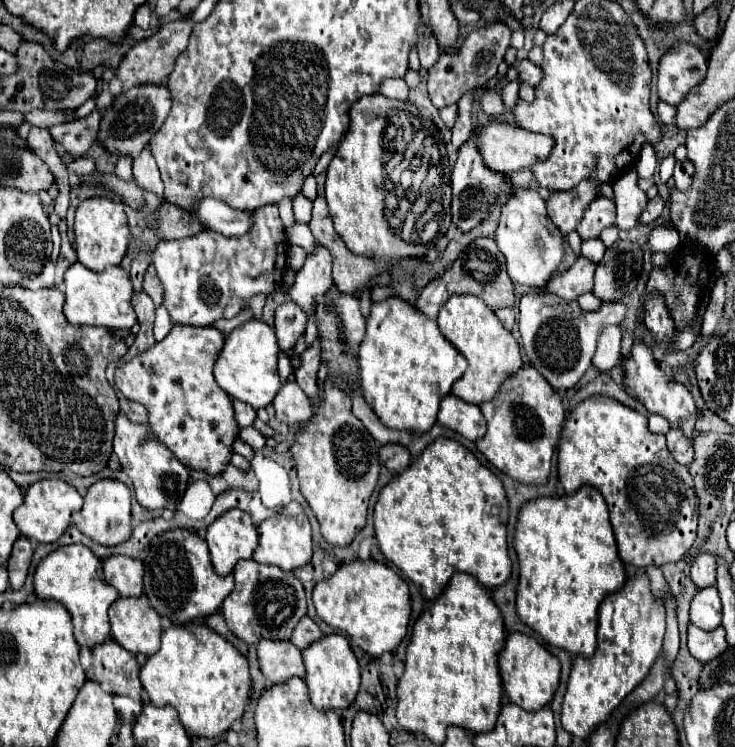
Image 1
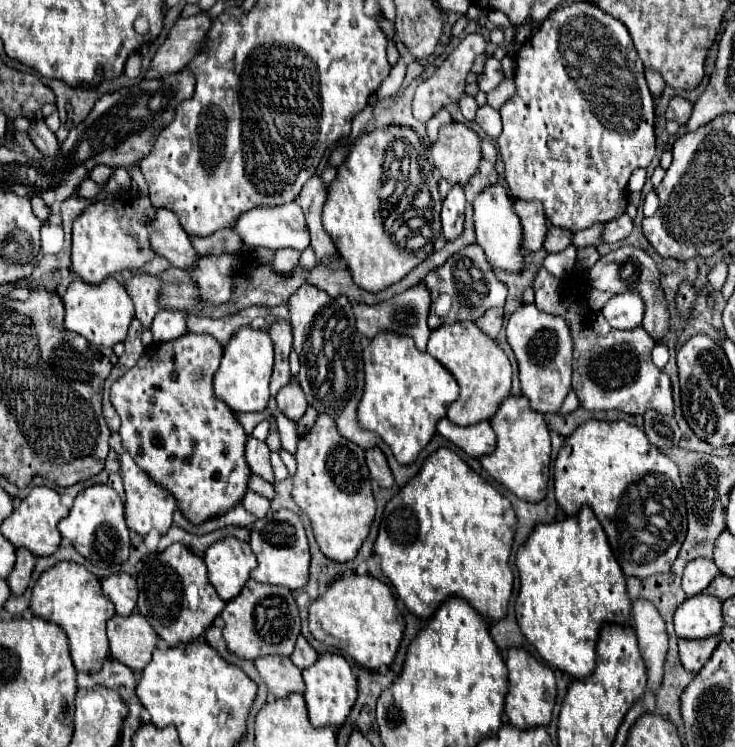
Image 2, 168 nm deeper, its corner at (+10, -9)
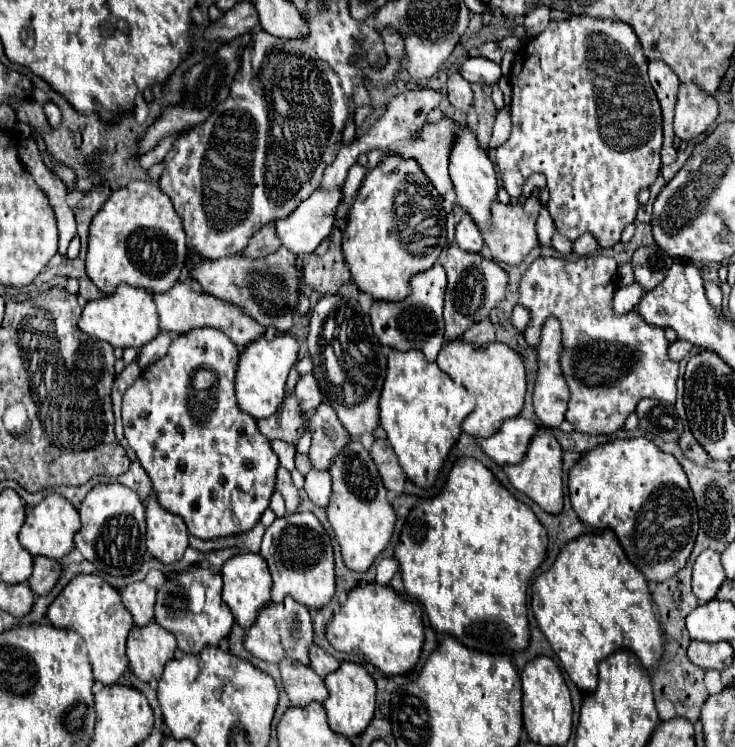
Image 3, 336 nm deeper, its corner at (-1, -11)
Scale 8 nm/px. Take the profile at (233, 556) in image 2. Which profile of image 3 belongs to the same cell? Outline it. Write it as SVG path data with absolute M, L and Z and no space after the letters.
M238 554L230 558L224 568L222 568L222 578L224 578L224 592L222 600L226 606L232 610L236 622L242 628L250 628L256 622L256 616L260 614L260 608L270 604L270 588L272 588L272 578L266 566L266 560L260 554Z

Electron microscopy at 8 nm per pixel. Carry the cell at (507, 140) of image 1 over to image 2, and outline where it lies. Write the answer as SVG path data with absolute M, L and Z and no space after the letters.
M449 124L439 130L439 140L431 146L429 160L439 166L441 176L451 184L467 184L477 174L483 160L481 136L467 124Z

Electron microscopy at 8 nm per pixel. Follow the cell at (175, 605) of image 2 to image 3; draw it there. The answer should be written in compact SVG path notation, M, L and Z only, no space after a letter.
M192 566L180 574L170 574L166 584L158 590L154 620L168 632L172 632L178 640L178 648L186 654L200 654L204 646L218 646L222 638L226 638L232 630L234 616L230 608L222 602L222 576L212 574L206 568Z

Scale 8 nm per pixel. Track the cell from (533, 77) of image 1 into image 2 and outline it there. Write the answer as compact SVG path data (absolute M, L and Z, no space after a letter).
M489 58L485 62L485 70L483 74L479 76L479 88L483 92L491 92L493 88L497 88L501 84L501 80L505 80L505 72L503 72L503 66L499 60L495 58Z

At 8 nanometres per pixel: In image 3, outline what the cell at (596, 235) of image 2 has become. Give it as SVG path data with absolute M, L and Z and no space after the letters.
M554 232L554 234L552 234L550 246L552 246L552 250L560 252L562 256L570 256L570 250L572 250L572 242L570 242L568 238L564 238L560 232Z

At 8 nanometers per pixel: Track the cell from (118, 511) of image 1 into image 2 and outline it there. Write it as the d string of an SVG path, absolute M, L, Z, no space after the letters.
M89 486L77 494L75 504L67 518L59 522L59 532L63 542L69 542L81 556L85 556L95 566L121 564L129 556L129 528L123 518L125 506L119 494L109 486Z

